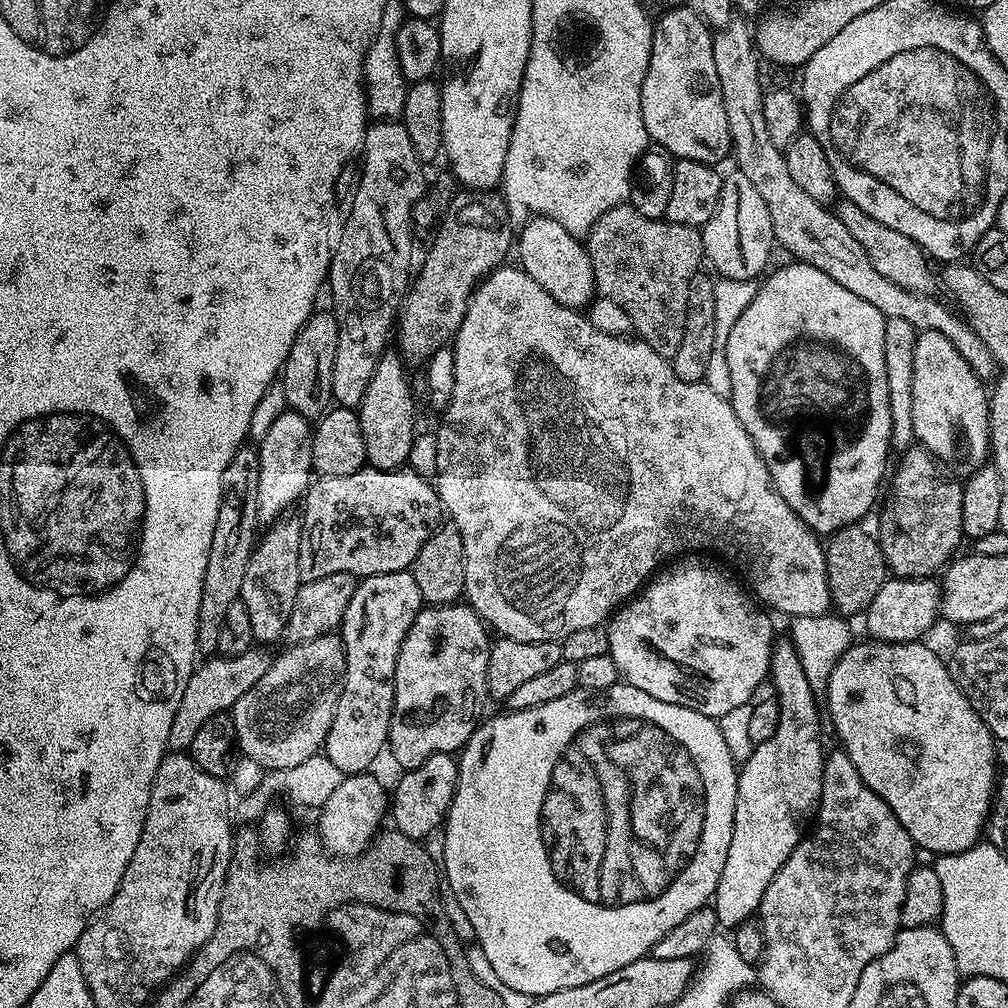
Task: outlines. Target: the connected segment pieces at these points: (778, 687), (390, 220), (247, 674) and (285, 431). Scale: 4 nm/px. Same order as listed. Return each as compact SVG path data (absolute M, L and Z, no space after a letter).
M777 639L772 646L772 661L768 667L768 675L770 677L770 685L774 691L774 699L778 702L780 713L778 714L778 730L774 730L774 734L770 738L766 738L766 742L755 745L753 752L747 761L741 763L738 768L736 777L736 805L734 806L734 830L730 838L730 850L726 850L726 866L722 866L722 878L718 878L718 886L714 897L714 907L716 910L716 922L721 929L736 928L739 924L744 924L748 919L755 917L760 910L760 903L766 894L766 886L770 886L770 882L774 878L774 874L778 874L778 870L782 870L782 866L786 862L786 858L790 858L790 854L794 854L794 850L800 845L800 841L806 835L806 829L813 823L814 817L820 806L820 795L822 794L822 774L824 773L824 761L826 759L826 747L820 741L820 712L822 716L822 708L816 705L818 693L810 686L810 681L806 678L803 670L802 662L799 654L796 653L795 646L791 639Z
M381 120L373 123L368 131L364 133L364 143L362 145L364 156L364 173L360 176L360 185L356 188L356 193L352 196L352 205L348 208L348 217L344 220L344 229L340 232L340 244L332 249L332 265L328 267L327 287L332 287L332 300L336 321L338 322L338 350L334 354L334 382L332 383L332 399L341 408L359 409L362 398L366 394L366 386L370 386L370 378L374 378L374 370L380 365L380 355L385 352L390 344L390 333L398 320L398 309L410 287L410 272L408 267L412 264L412 240L414 233L412 230L412 208L426 194L426 184L424 188L424 172L419 158L414 154L414 146L410 146L410 134L406 134L406 126L403 122L394 120Z
M253 646L246 650L246 654L229 657L217 654L197 663L192 669L192 677L186 682L182 702L178 702L178 714L174 714L174 723L170 725L169 749L187 750L190 742L194 742L194 734L198 734L198 726L202 726L206 718L232 709L234 702L238 702L238 698L266 674L266 670L270 670L274 656L268 652L271 651Z
M286 410L270 426L266 437L258 442L258 512L257 519L265 524L281 519L288 508L296 505L308 491L314 473L311 423L297 412Z

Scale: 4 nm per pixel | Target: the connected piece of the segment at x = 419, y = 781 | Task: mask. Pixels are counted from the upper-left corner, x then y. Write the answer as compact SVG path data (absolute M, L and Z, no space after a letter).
M447 752L434 754L426 758L422 766L407 769L403 778L395 783L390 796L390 820L396 823L393 824L395 831L419 841L423 841L424 836L430 835L435 828L437 831L448 818L459 773L457 757Z

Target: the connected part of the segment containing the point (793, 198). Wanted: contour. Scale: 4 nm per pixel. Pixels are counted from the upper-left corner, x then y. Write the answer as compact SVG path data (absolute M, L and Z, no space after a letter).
M733 18L725 28L715 29L712 37L714 50L714 67L718 69L718 82L722 86L722 102L726 102L726 122L730 122L730 138L732 139L731 155L736 156L735 167L758 189L762 202L766 202L766 210L770 210L770 226L775 243L780 244L801 264L809 264L822 274L830 274L838 286L846 286L853 294L858 294L870 306L878 306L878 310L886 318L902 318L914 326L917 333L937 332L946 334L950 342L954 342L954 350L966 358L966 362L981 380L988 382L997 375L996 359L986 350L986 342L978 338L978 334L967 321L955 311L951 312L946 305L932 294L921 294L902 290L890 282L890 278L882 278L874 266L870 266L870 258L866 258L866 250L858 246L858 242L850 235L850 230L842 226L835 211L819 204L806 190L801 190L790 178L790 170L786 170L786 162L781 149L770 142L770 133L766 131L766 118L762 115L765 85L760 85L761 57L754 43L754 32L744 18Z

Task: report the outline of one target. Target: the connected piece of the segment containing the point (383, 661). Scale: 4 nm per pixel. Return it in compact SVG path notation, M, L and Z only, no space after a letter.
M411 571L391 572L377 576L365 576L357 583L354 598L346 606L346 614L338 629L340 641L344 643L346 670L342 694L334 710L334 722L324 740L322 752L343 774L364 774L377 757L378 750L388 743L390 718L394 706L394 666L398 666L398 650L420 611L422 601L418 594L418 582L414 582Z

